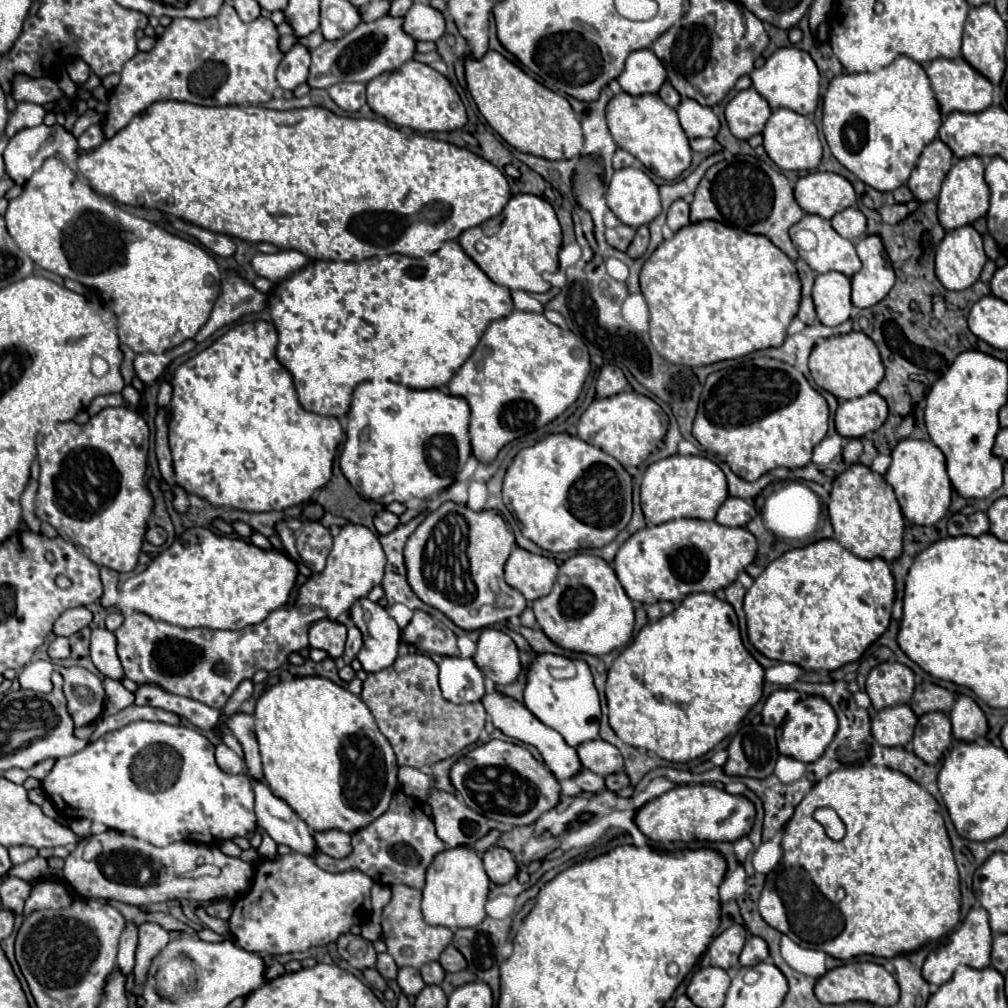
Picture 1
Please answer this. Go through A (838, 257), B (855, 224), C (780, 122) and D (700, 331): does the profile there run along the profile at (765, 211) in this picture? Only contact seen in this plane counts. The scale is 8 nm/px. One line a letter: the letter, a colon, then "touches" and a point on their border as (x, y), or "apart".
A: touches (794, 224)
B: apart
C: touches (774, 164)
D: touches (750, 233)

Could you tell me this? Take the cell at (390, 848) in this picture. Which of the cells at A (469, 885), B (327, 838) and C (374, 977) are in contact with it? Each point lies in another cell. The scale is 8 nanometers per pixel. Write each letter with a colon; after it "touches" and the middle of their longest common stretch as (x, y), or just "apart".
A: touches (430, 864)
B: touches (337, 857)
C: apart

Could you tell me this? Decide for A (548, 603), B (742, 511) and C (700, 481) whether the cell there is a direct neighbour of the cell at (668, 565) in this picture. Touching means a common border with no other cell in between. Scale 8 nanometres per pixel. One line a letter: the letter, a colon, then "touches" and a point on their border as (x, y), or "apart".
A: touches (622, 585)
B: touches (728, 526)
C: touches (681, 517)

